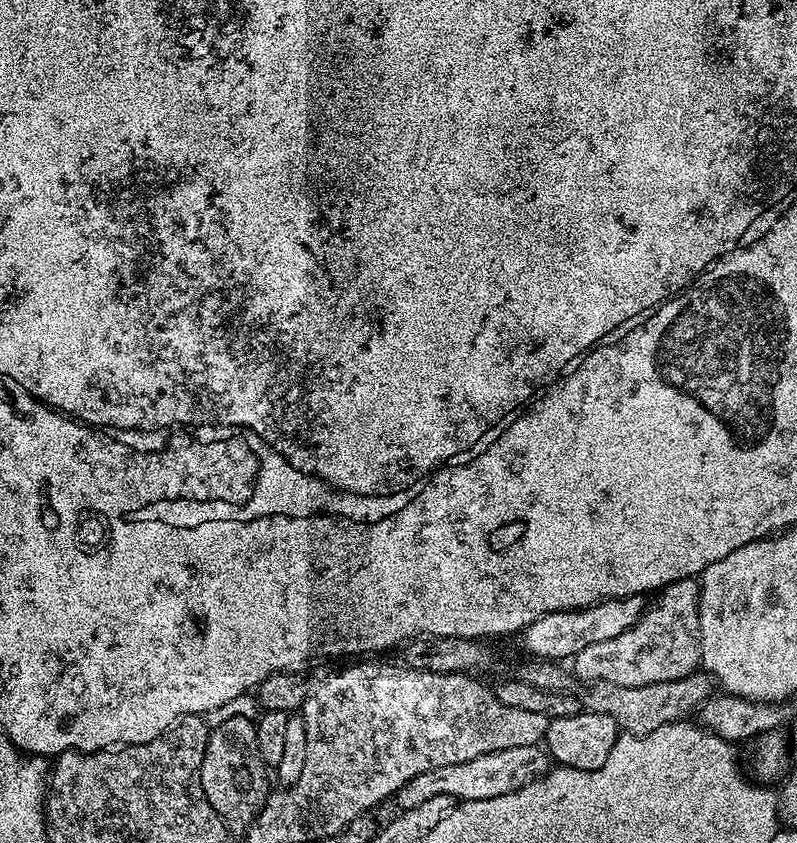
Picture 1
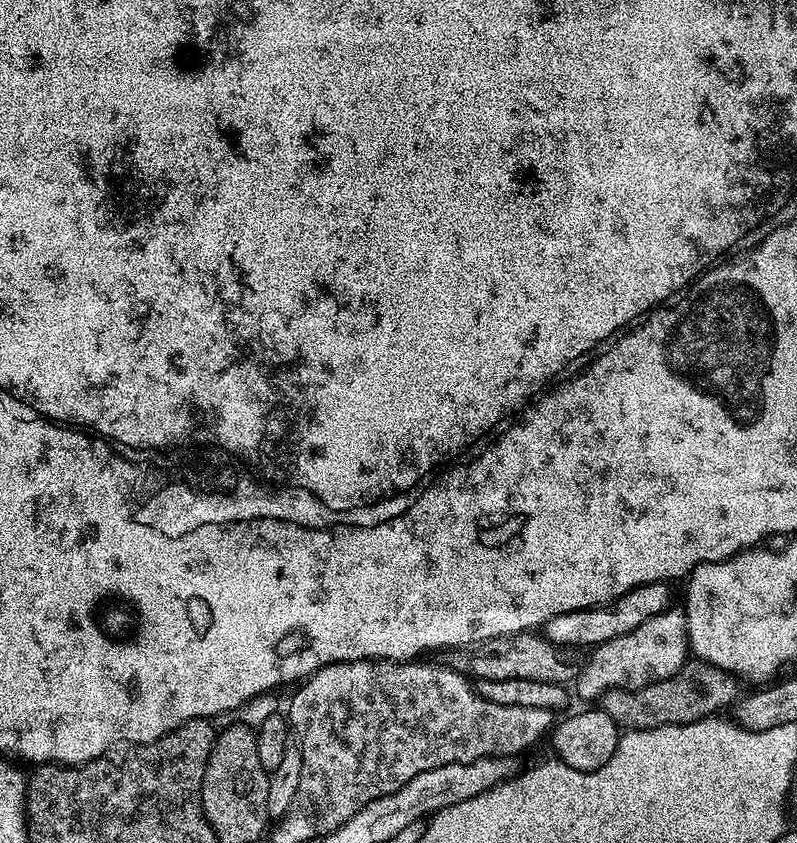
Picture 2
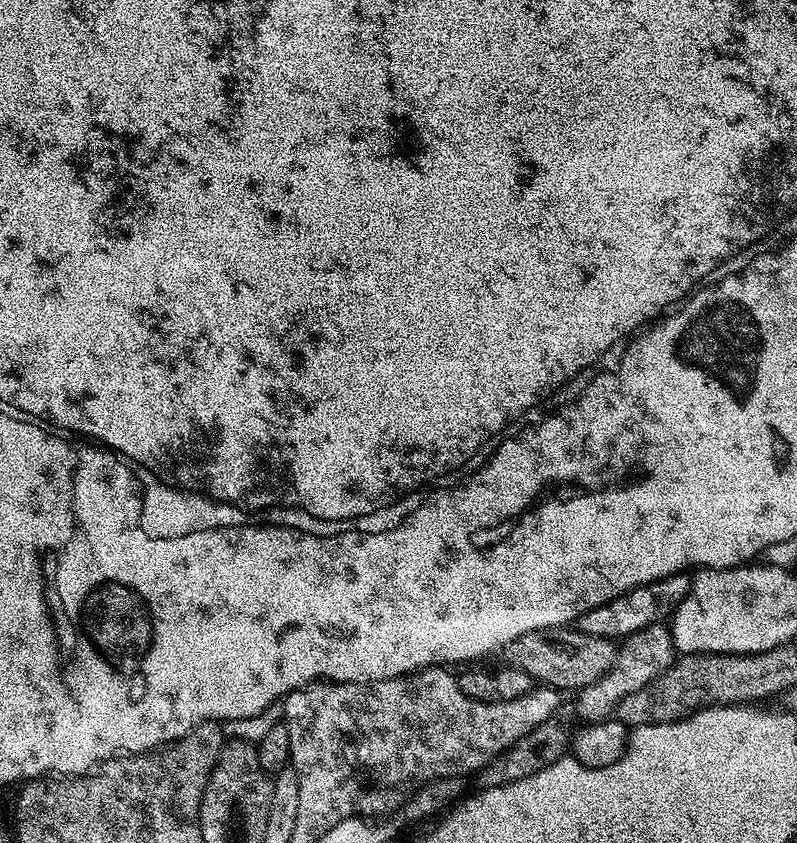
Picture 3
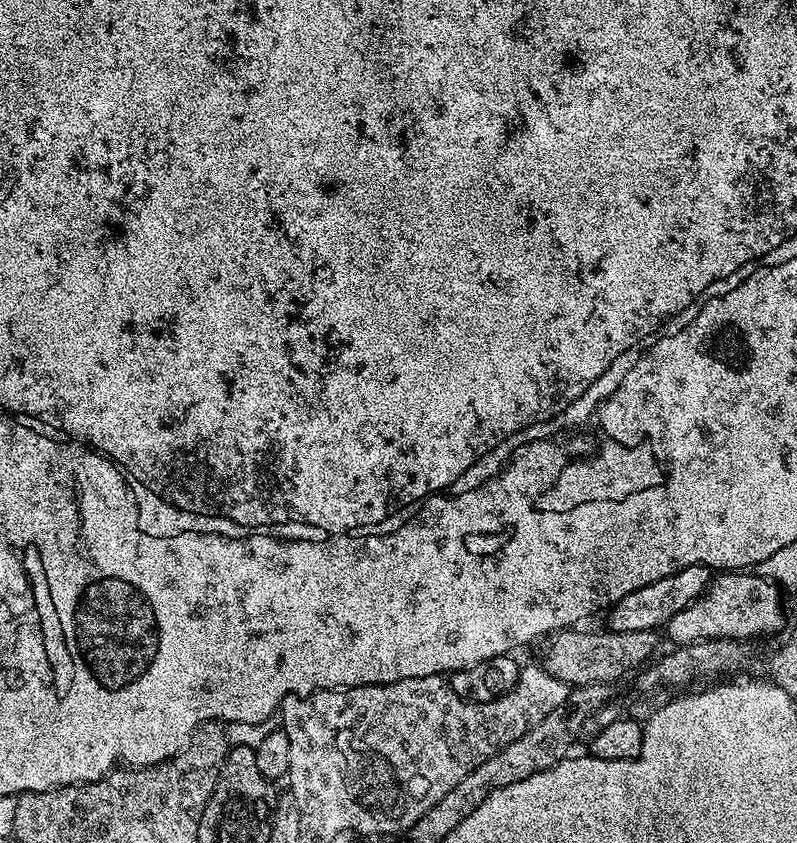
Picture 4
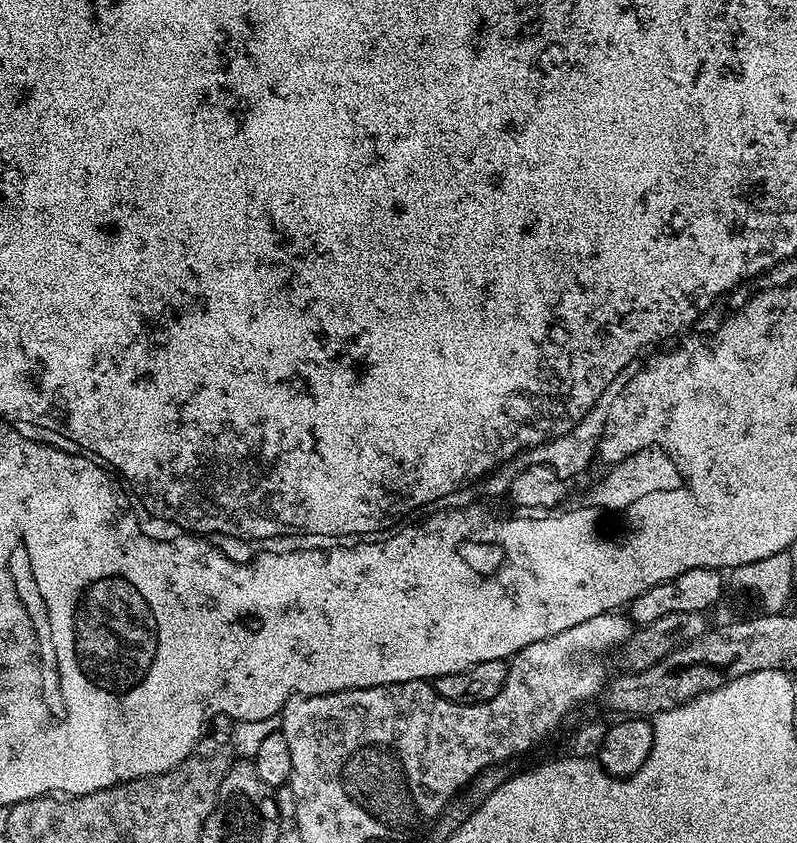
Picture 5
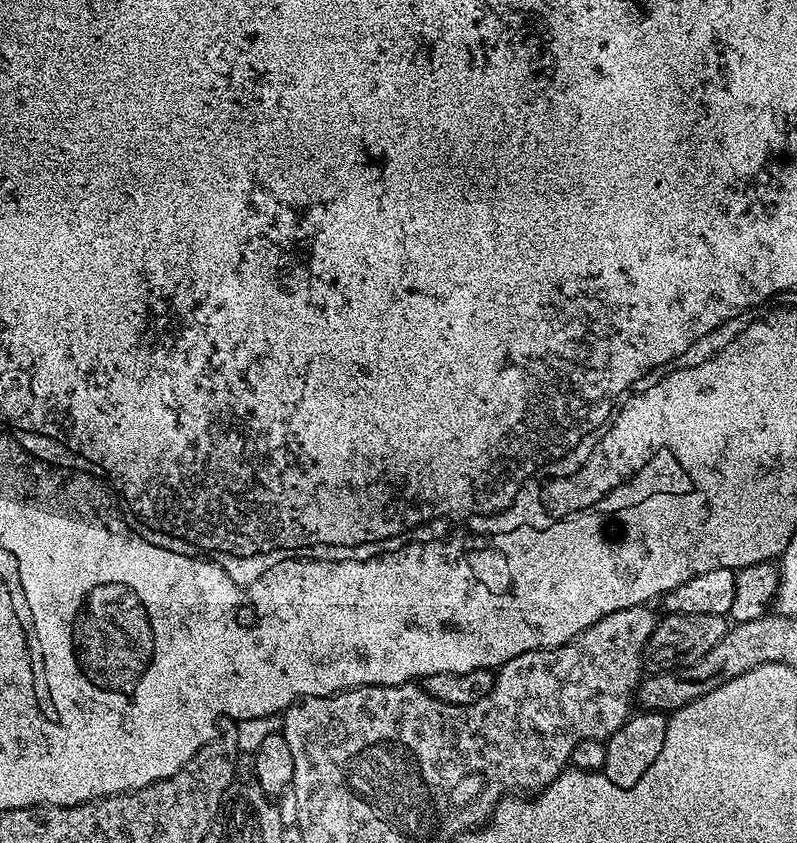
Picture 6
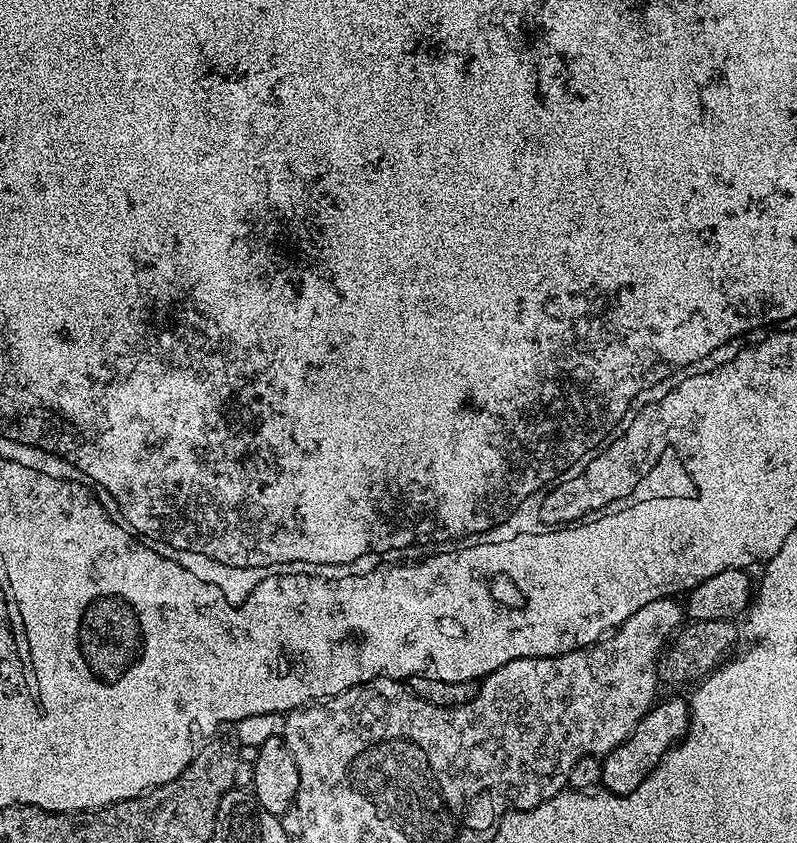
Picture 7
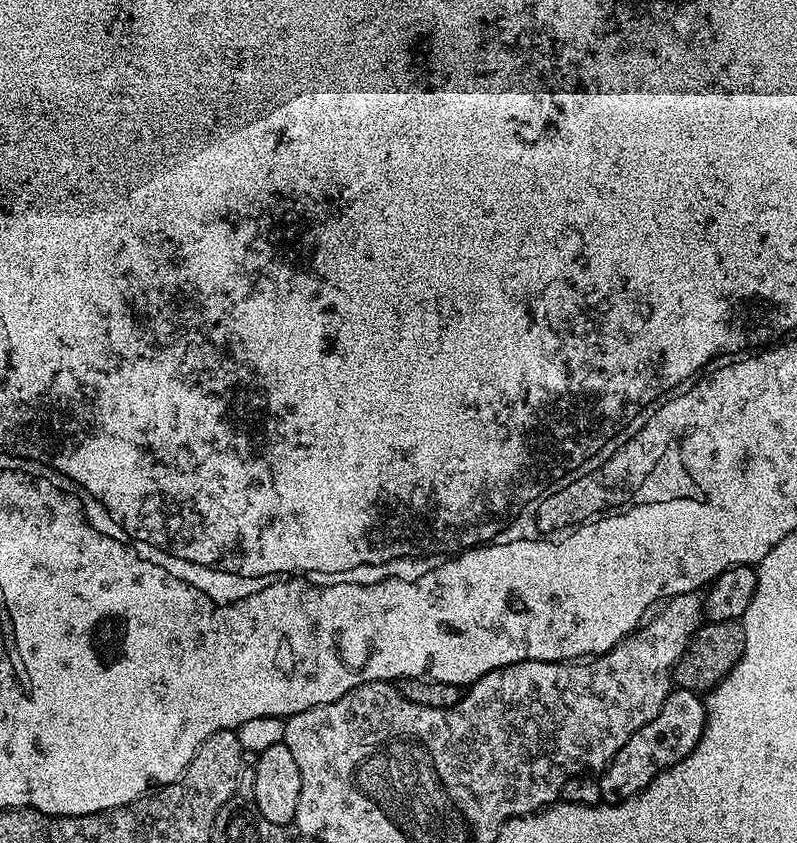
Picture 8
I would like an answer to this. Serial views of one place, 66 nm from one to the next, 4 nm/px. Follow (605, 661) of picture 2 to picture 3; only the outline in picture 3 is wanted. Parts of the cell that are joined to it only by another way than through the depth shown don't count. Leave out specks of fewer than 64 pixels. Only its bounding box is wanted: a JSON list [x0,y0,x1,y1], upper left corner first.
[574,623,677,724]

